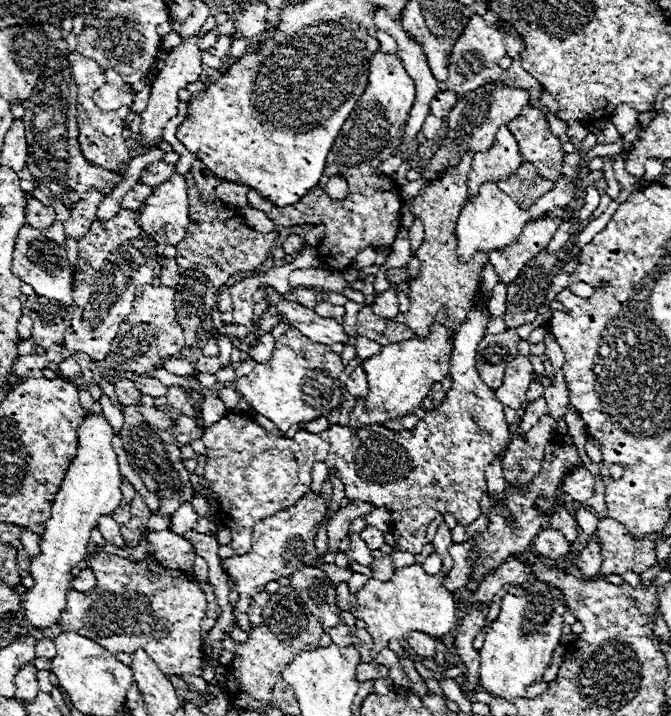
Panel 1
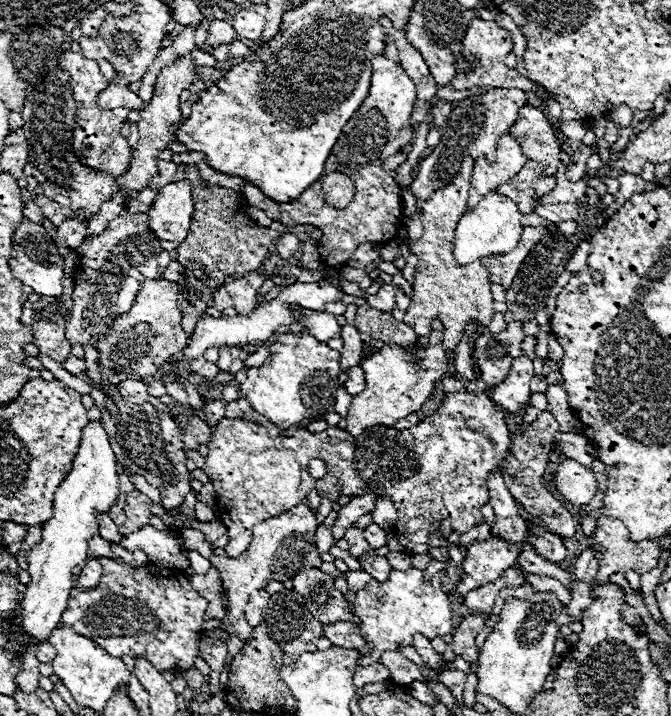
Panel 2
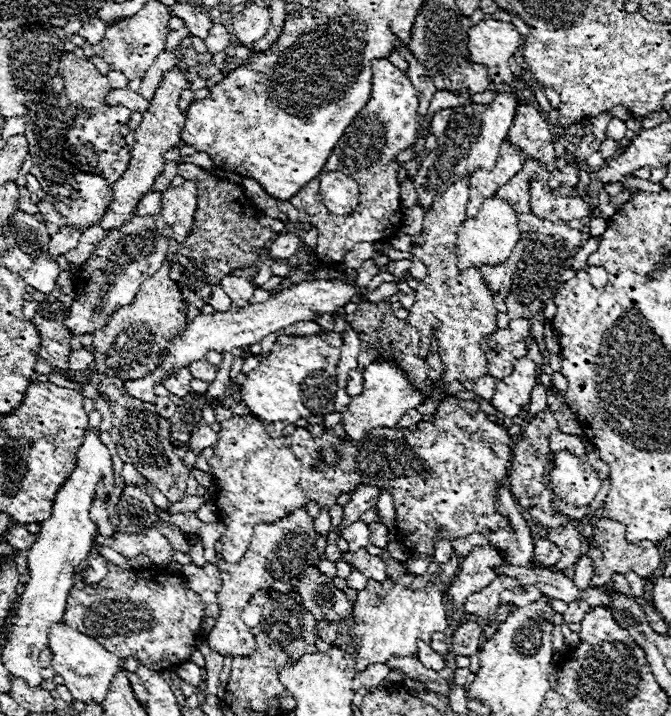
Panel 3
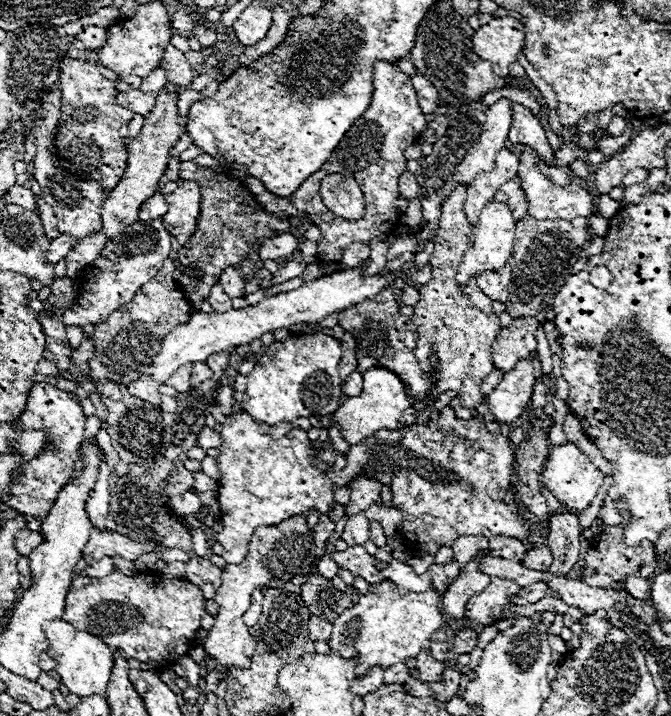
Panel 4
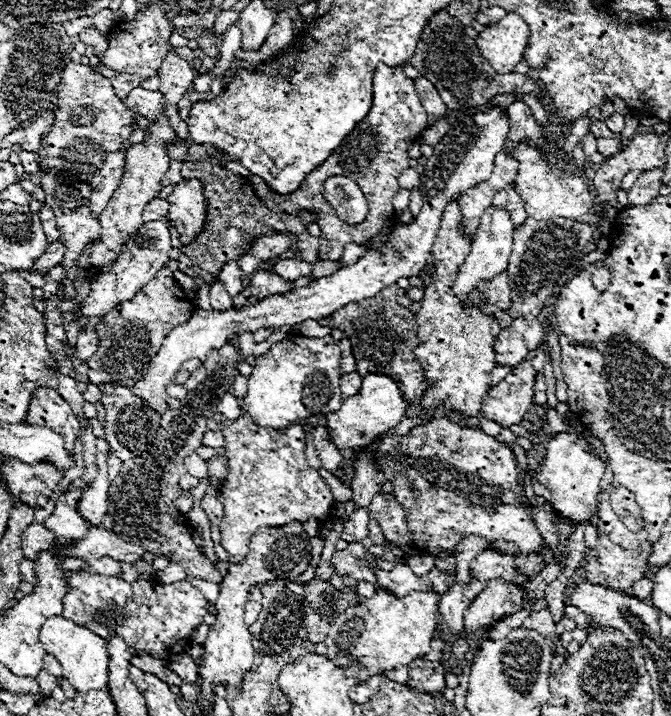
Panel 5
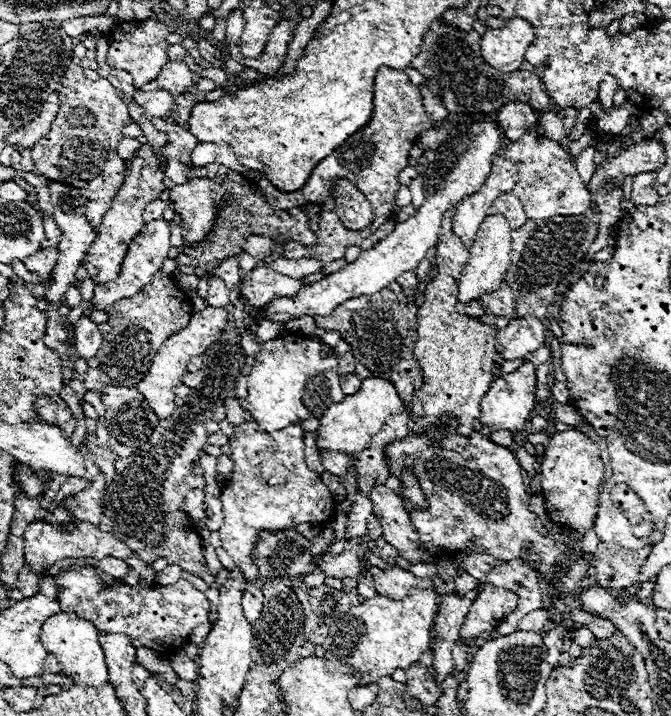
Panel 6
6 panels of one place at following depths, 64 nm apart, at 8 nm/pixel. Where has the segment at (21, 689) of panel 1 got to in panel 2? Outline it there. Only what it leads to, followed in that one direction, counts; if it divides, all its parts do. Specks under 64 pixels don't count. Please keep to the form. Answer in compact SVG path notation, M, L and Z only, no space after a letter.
M100 422L88 424L82 430L80 450L74 458L72 470L60 484L54 496L54 514L50 520L42 524L42 540L28 550L28 572L30 584L26 592L20 596L20 628L24 634L30 636L28 644L24 646L24 658L20 664L20 672L16 674L16 684L24 692L34 692L40 682L38 672L38 646L48 640L52 628L60 624L62 612L66 610L66 602L70 590L74 588L74 574L72 568L82 564L88 558L88 542L98 534L98 520L96 512L108 512L108 508L118 498L118 474L116 474L116 456L110 448L108 434Z

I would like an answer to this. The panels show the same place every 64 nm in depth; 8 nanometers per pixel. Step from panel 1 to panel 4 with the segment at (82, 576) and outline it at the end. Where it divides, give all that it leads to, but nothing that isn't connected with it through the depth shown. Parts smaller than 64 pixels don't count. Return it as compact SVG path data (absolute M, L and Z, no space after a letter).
M100 558L100 560L90 562L90 564L84 568L84 574L94 576L94 578L104 578L104 576L108 576L112 570L114 570L114 562L112 562L110 558Z

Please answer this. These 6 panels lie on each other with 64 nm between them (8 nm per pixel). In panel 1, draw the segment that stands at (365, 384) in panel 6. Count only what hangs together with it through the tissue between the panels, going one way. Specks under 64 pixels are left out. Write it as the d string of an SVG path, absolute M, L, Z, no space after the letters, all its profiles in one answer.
M438 314L438 320L434 322L426 338L414 338L408 342L382 346L380 354L360 364L368 376L368 394L364 400L356 400L354 410L348 414L350 428L386 424L398 416L412 414L416 408L420 408L432 384L448 376L452 344L448 340L448 328L442 322L444 322L444 314Z

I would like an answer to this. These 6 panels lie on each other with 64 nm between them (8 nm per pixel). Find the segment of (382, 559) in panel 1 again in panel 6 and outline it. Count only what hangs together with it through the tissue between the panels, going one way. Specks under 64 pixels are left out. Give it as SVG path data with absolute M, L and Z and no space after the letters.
M350 540L350 546L338 556L314 556L316 568L320 568L326 576L334 578L356 578L360 572L366 572L360 562L360 540Z

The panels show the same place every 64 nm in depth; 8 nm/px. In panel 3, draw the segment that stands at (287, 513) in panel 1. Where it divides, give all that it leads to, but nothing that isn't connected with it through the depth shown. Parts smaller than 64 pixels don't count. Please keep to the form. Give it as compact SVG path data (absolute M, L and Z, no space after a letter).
M304 508L294 510L290 516L286 516L284 520L278 520L274 524L260 524L254 528L254 536L250 542L250 548L246 550L246 554L242 556L240 562L230 564L224 560L216 558L215 544L220 540L222 532L226 530L226 526L222 522L214 522L214 524L206 524L202 520L196 518L194 512L184 512L184 514L168 514L166 510L158 510L158 514L180 526L186 534L198 534L204 542L204 557L206 561L216 564L220 568L222 574L222 588L218 592L218 608L220 608L220 616L216 618L214 628L210 630L206 642L210 646L212 652L218 652L222 656L250 656L250 652L254 650L254 636L250 632L250 628L242 622L240 614L242 610L248 606L252 592L268 588L272 582L288 582L296 576L300 576L300 572L304 572L304 568L308 566L316 566L320 562L320 554L316 550L316 532L314 532L314 522L310 520L310 516L306 514Z

